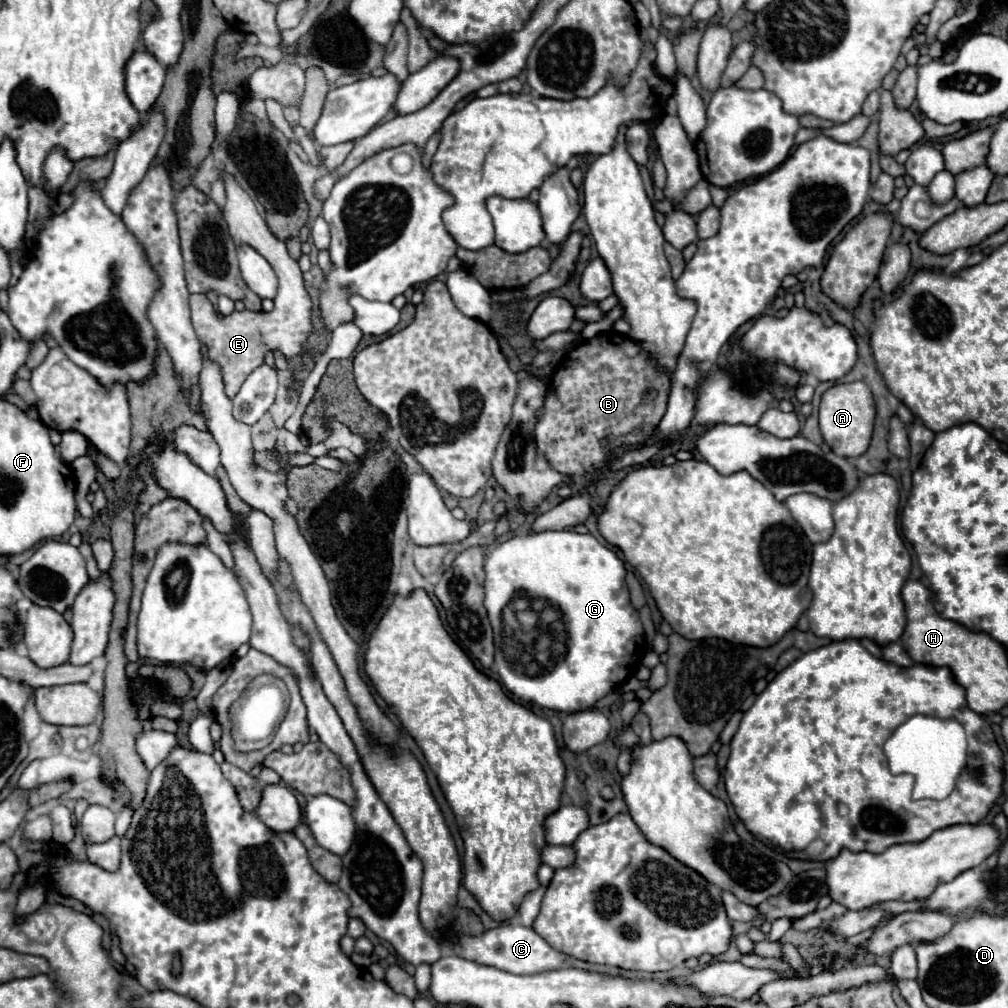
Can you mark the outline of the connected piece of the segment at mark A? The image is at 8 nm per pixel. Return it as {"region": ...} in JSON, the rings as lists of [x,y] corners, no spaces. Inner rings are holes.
{"region":[[[864,382],[834,384],[828,388],[820,402],[820,432],[824,442],[832,448],[836,456],[856,458],[864,454],[870,446],[874,426],[874,400],[872,392]]]}

